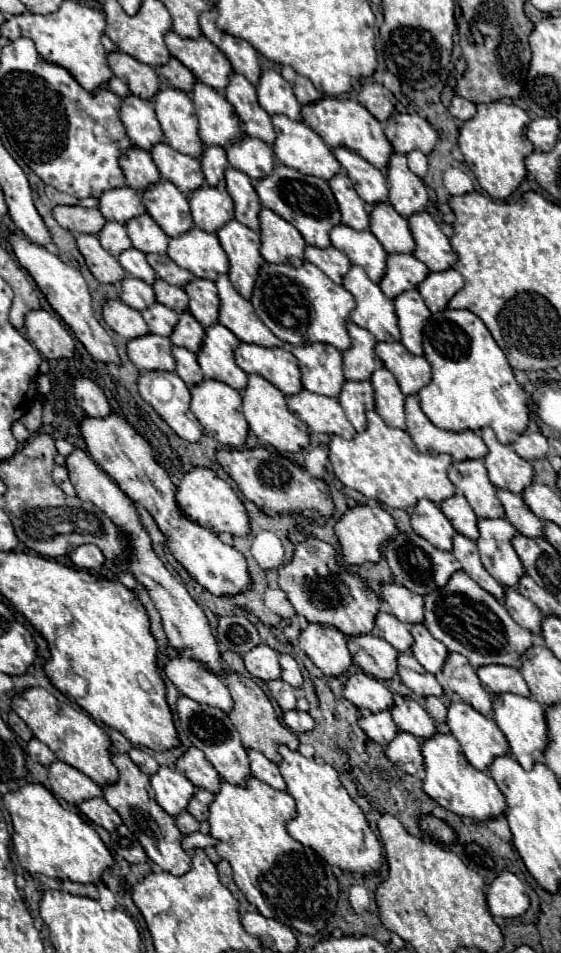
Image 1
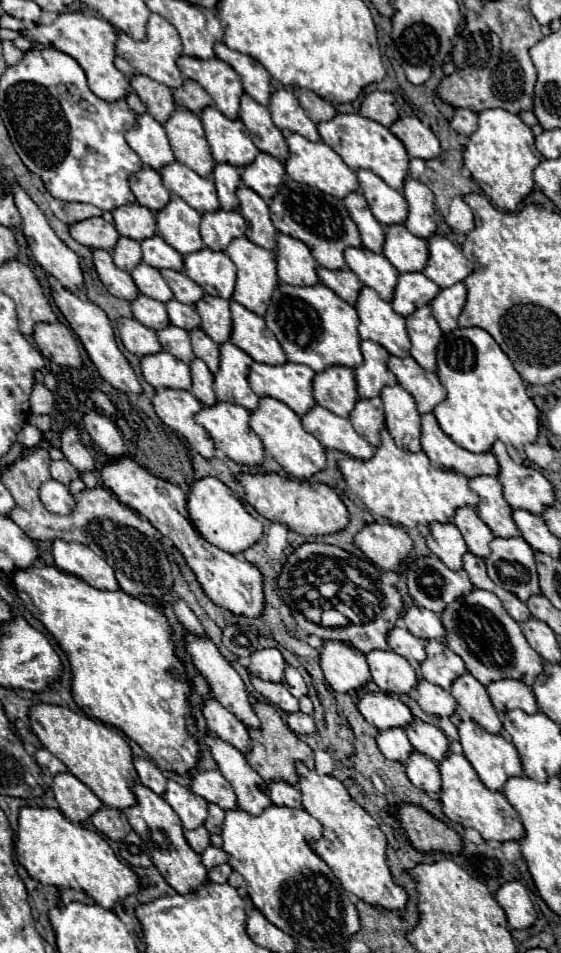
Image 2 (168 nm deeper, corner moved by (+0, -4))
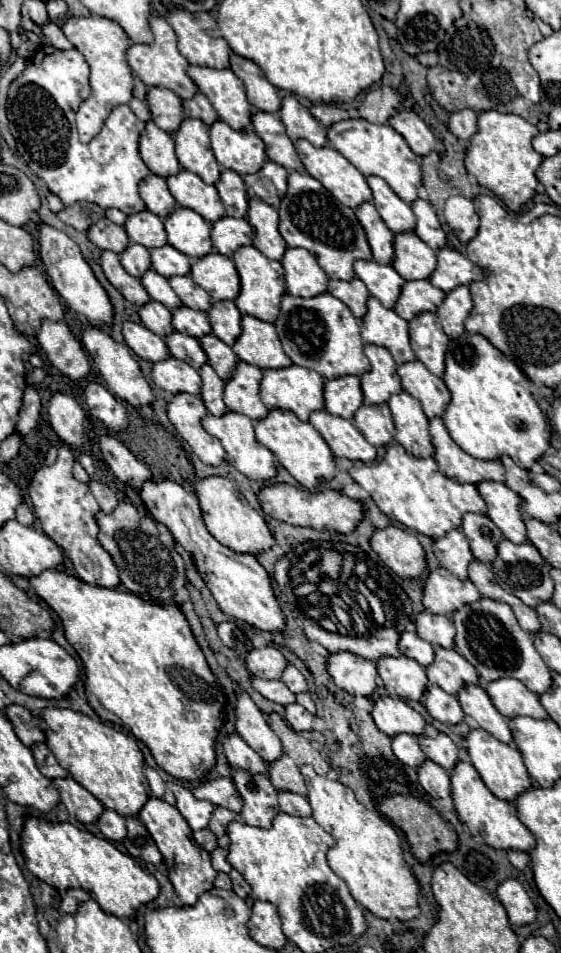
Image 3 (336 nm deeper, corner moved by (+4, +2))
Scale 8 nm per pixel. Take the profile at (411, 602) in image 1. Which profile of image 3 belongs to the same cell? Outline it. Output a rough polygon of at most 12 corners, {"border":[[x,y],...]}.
{"border":[[425,609],[415,617],[417,635],[431,645],[455,645],[455,625]]}

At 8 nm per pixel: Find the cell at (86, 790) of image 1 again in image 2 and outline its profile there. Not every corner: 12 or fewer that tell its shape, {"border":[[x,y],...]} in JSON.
{"border":[[71,773],[53,779],[61,813],[83,823],[103,807]]}

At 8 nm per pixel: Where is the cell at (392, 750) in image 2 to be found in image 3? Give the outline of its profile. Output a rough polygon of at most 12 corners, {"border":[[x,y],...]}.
{"border":[[395,735],[391,749],[401,763],[419,767],[427,759],[413,735]]}

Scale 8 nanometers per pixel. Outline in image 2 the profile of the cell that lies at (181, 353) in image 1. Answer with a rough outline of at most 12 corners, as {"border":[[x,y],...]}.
{"border":[[195,359],[191,363],[191,393],[205,405],[217,403],[213,373]]}

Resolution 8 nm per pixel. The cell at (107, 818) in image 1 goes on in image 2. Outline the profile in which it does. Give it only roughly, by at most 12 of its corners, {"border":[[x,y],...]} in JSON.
{"border":[[101,807],[91,823],[111,841],[121,841],[131,825],[113,807]]}

